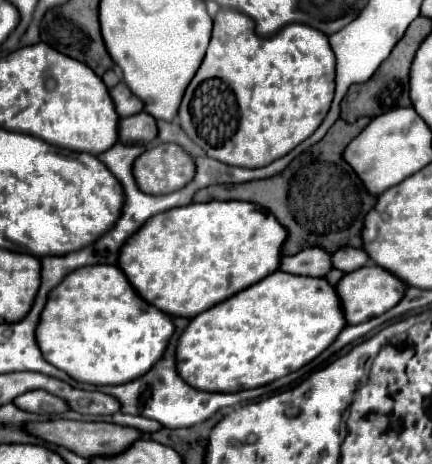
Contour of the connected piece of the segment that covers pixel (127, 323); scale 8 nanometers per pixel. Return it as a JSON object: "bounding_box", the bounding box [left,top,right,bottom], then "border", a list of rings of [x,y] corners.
{"bounding_box":[35,265,171,385],"border":[[[91,265],[71,271],[71,275],[49,293],[35,329],[37,345],[47,363],[65,371],[75,381],[91,385],[115,385],[137,379],[147,367],[151,367],[151,363],[155,363],[155,359],[159,359],[159,355],[163,355],[171,335],[171,319],[157,307],[145,303],[115,265]]]}

